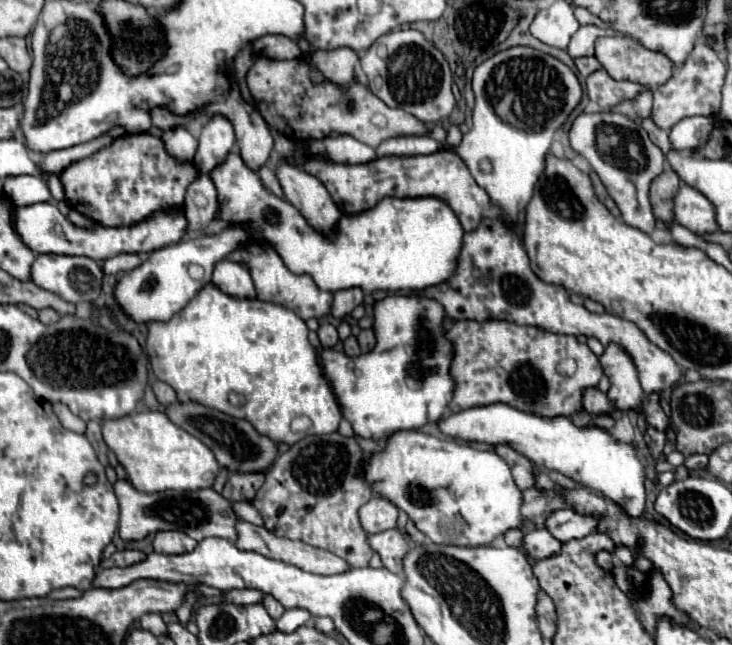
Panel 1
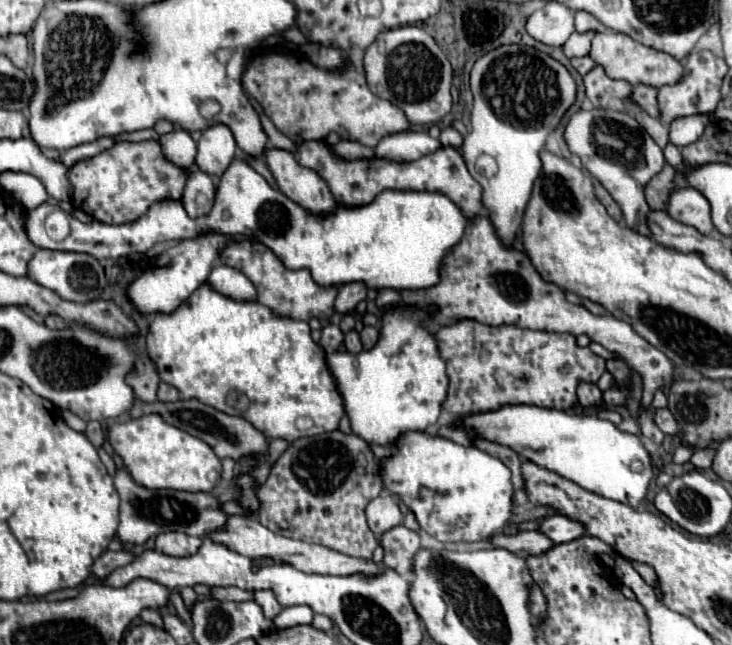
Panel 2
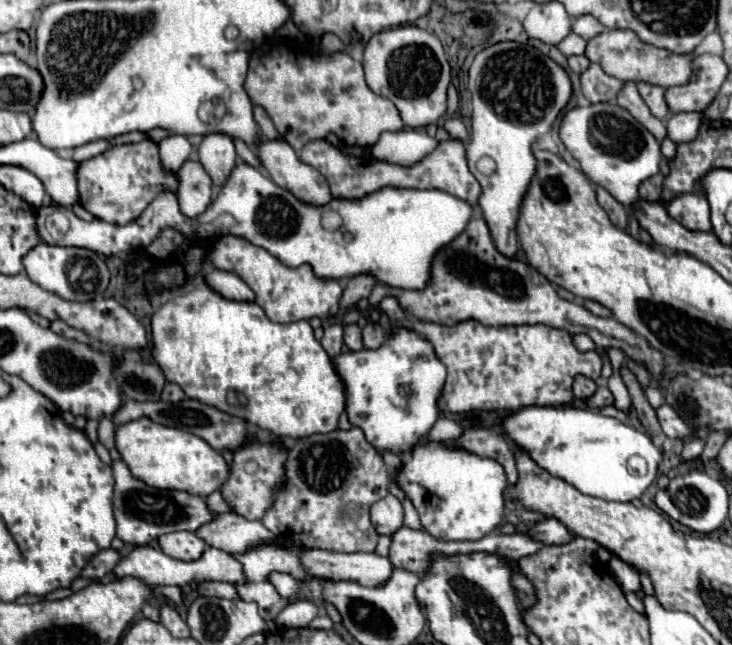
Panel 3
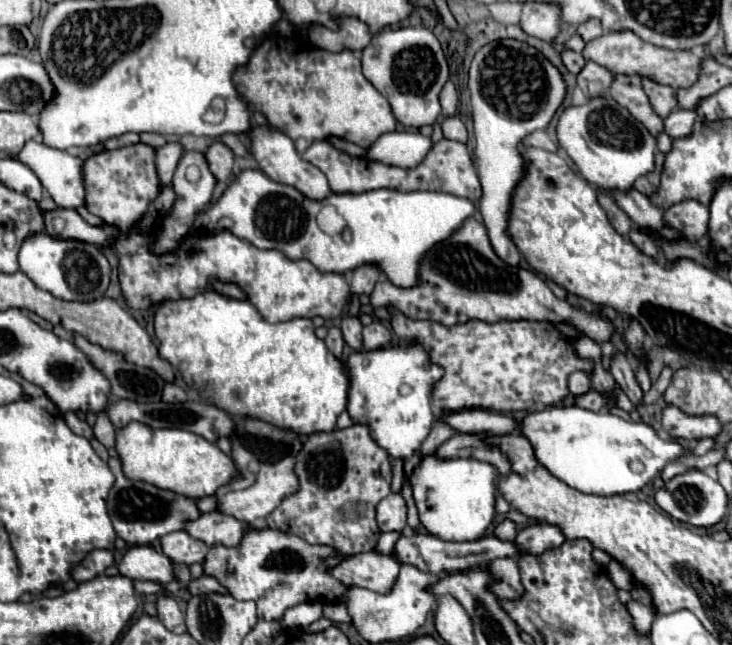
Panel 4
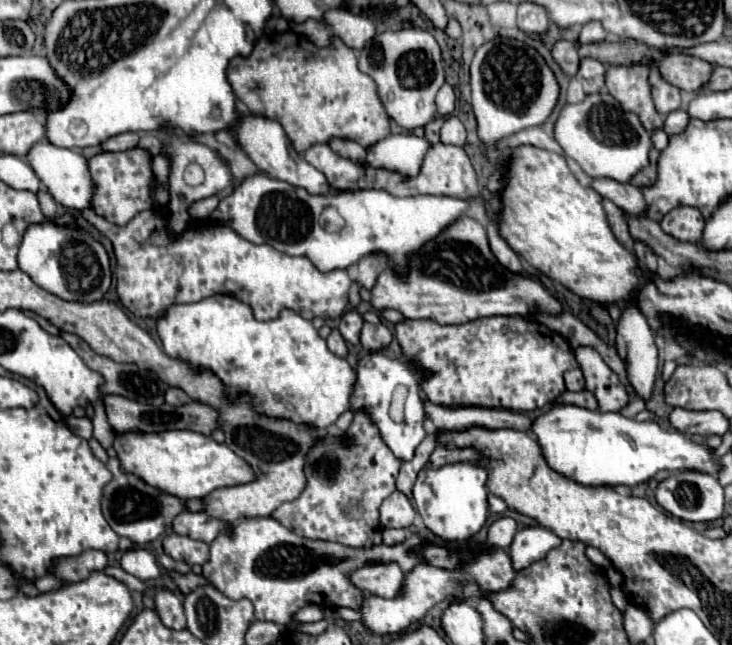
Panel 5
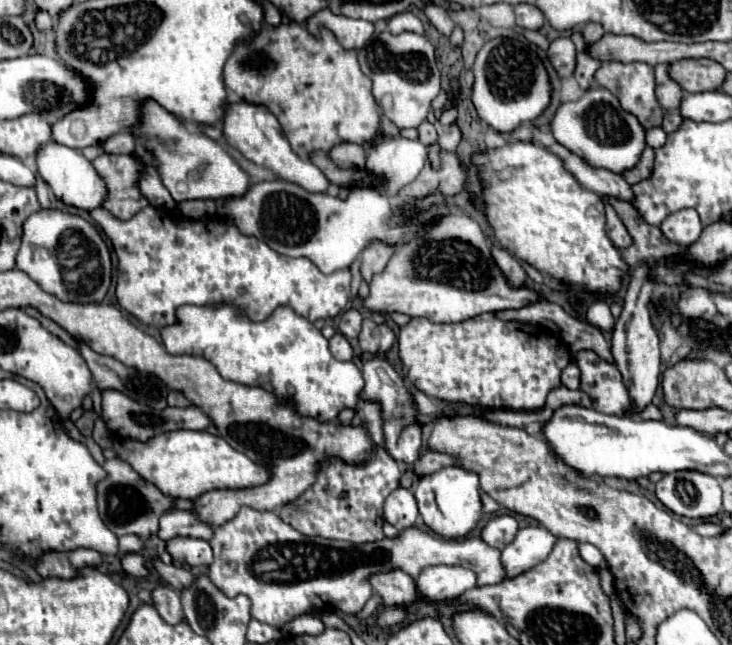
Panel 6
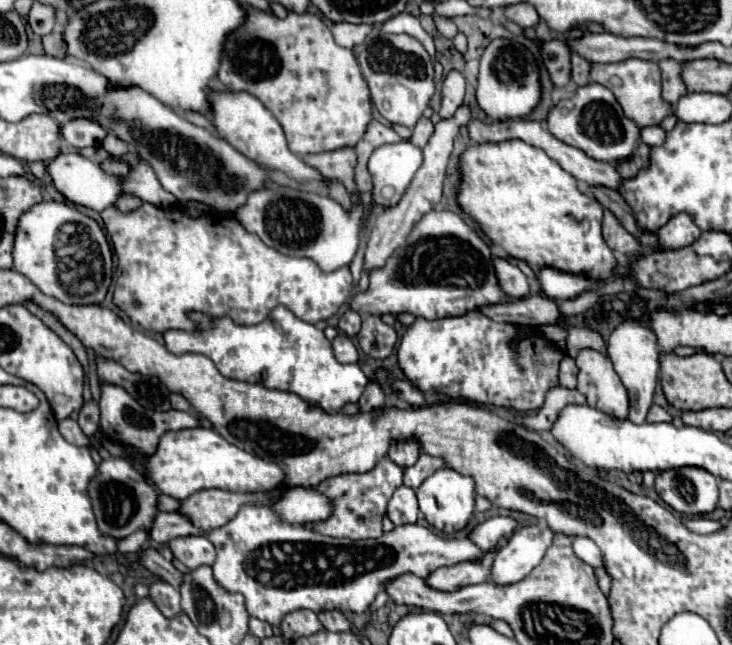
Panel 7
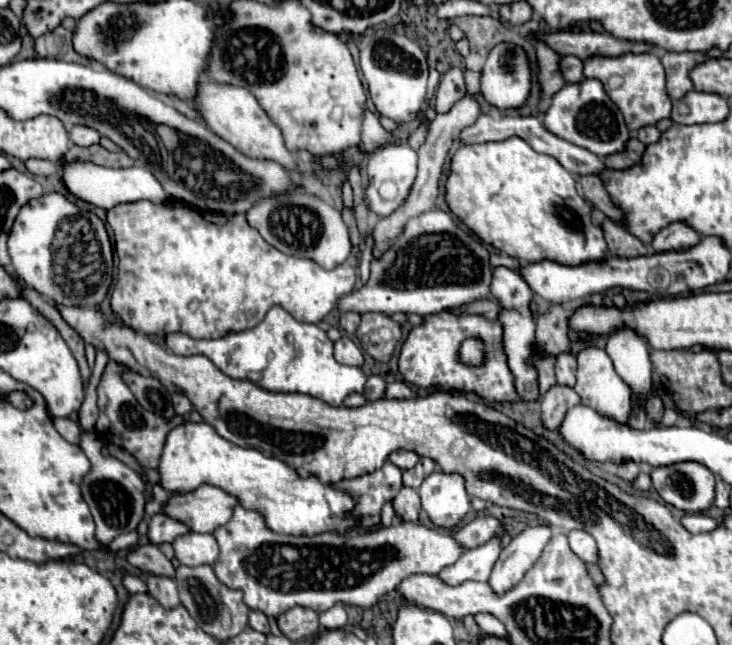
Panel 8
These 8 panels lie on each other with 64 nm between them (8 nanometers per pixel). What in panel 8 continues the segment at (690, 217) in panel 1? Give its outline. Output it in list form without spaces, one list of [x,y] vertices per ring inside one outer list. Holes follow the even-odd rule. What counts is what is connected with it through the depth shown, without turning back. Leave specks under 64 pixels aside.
[[[674,222],[658,232],[652,240],[654,252],[670,252],[670,250],[688,250],[700,242],[698,232],[682,222]]]

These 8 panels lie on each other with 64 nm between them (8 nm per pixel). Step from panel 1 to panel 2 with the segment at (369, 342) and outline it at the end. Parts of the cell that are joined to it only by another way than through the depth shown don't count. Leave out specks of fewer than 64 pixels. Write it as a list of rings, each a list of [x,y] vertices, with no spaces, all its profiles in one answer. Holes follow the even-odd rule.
[[[364,326],[364,330],[360,332],[360,338],[362,338],[364,348],[370,350],[370,348],[374,348],[374,344],[380,338],[380,328],[376,328],[376,326]]]

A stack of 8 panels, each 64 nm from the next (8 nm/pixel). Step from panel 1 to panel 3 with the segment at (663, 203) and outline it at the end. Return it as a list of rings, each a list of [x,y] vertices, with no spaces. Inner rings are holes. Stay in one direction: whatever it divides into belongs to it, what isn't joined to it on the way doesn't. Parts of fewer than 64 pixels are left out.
[[[662,156],[660,160],[660,172],[656,176],[650,176],[648,180],[644,180],[640,186],[638,186],[638,192],[644,200],[650,200],[650,202],[658,202],[660,200],[660,192],[662,192],[662,180],[668,176],[668,158]]]

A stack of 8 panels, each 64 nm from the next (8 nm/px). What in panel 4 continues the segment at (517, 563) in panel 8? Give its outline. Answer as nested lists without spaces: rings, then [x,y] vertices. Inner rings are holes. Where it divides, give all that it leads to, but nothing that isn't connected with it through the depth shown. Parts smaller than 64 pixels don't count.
[[[532,524],[524,530],[518,532],[516,536],[516,546],[520,550],[520,554],[542,554],[548,548],[556,548],[558,544],[562,544],[566,538],[562,536],[562,532],[552,526],[552,524]]]

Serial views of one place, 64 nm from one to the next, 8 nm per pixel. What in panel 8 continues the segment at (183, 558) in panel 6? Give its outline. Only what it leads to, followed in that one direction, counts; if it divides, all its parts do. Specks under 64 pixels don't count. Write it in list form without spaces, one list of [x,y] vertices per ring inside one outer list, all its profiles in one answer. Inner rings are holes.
[[[186,532],[178,536],[174,542],[174,552],[180,564],[184,566],[200,566],[214,564],[218,558],[218,542],[212,534]]]

